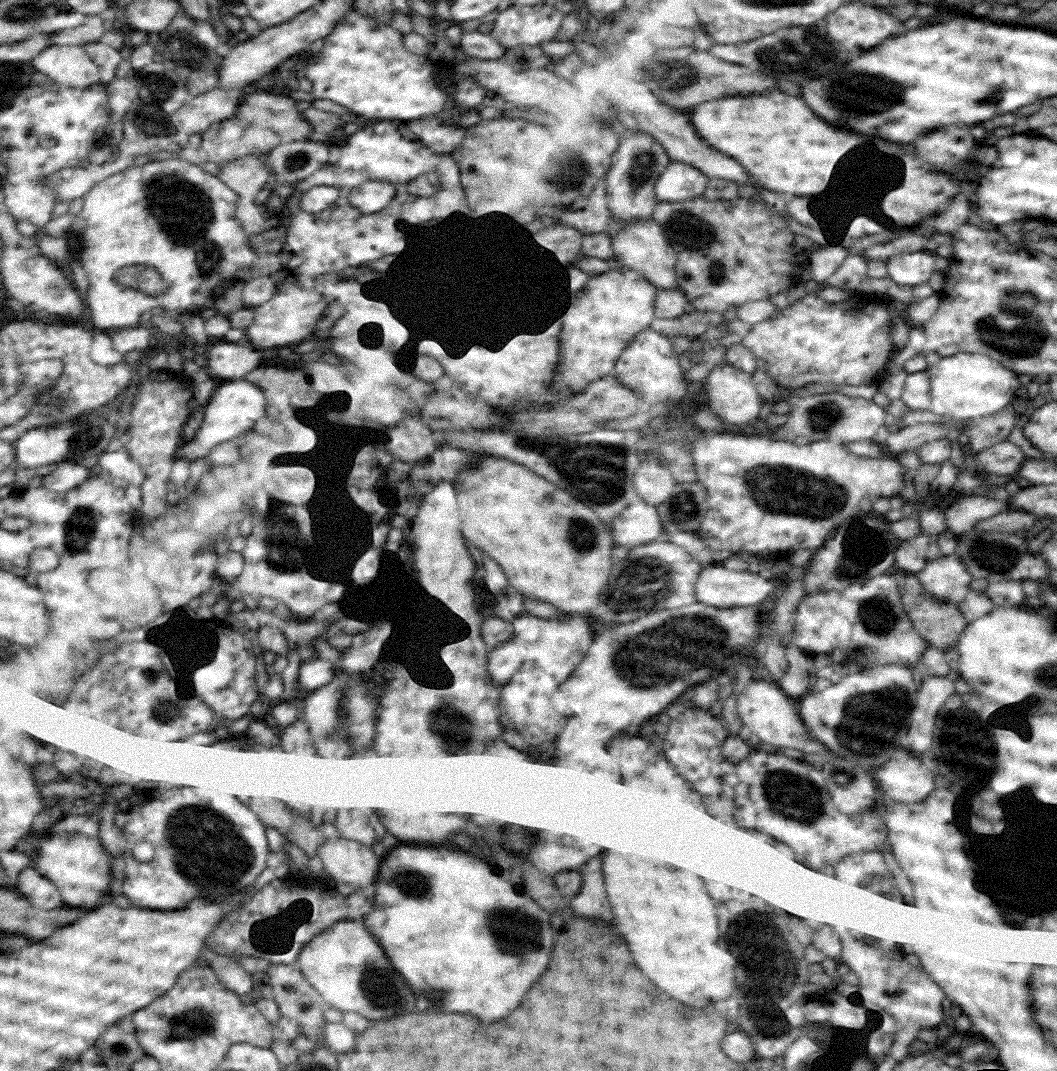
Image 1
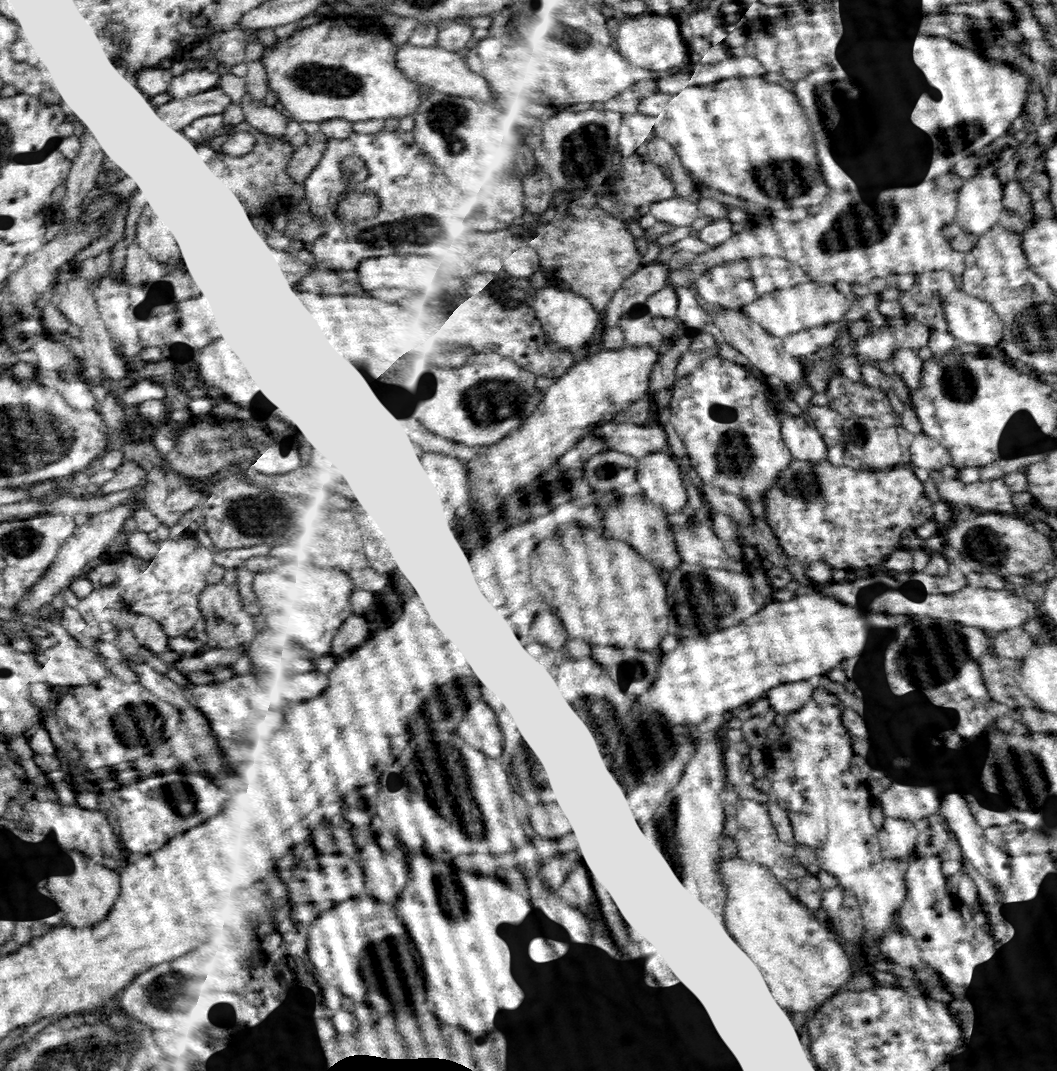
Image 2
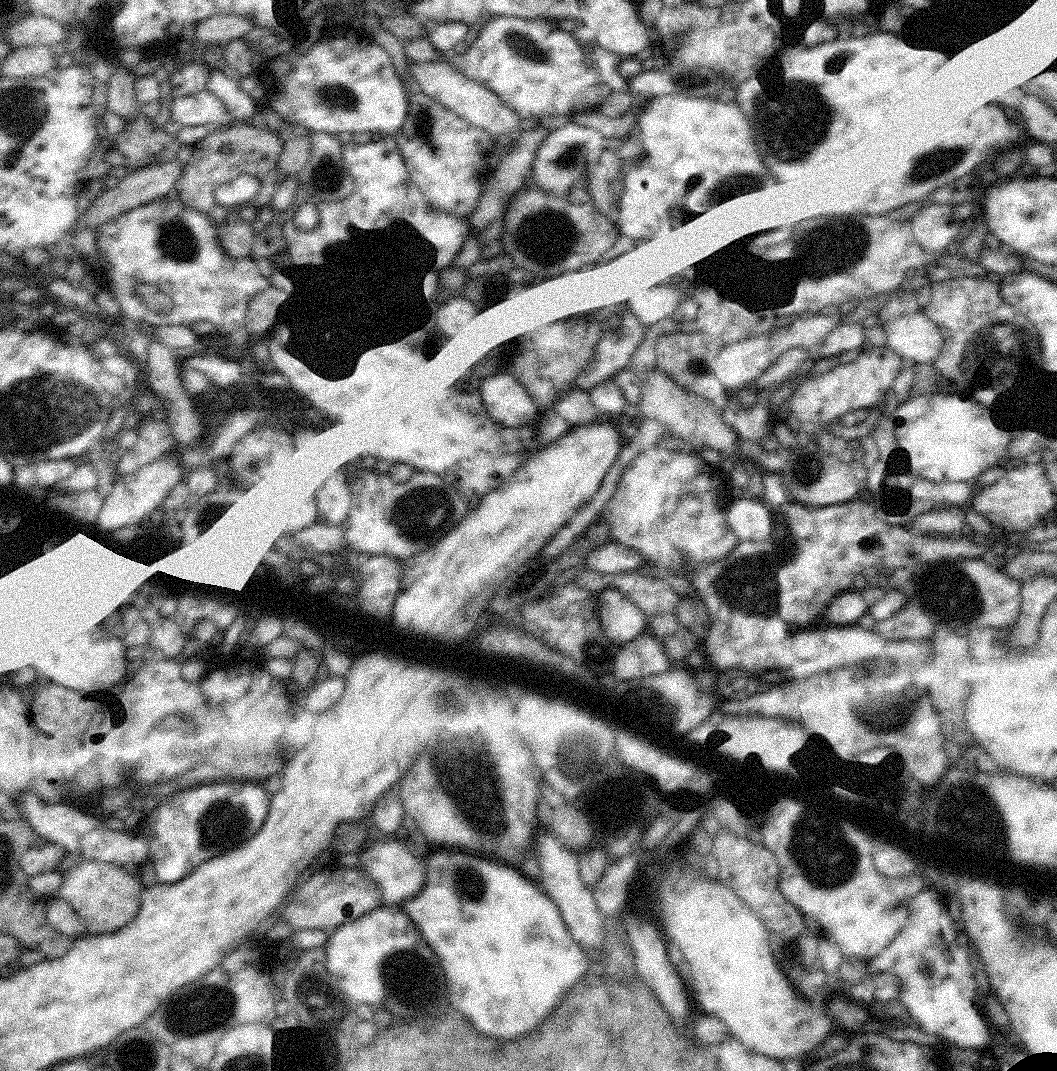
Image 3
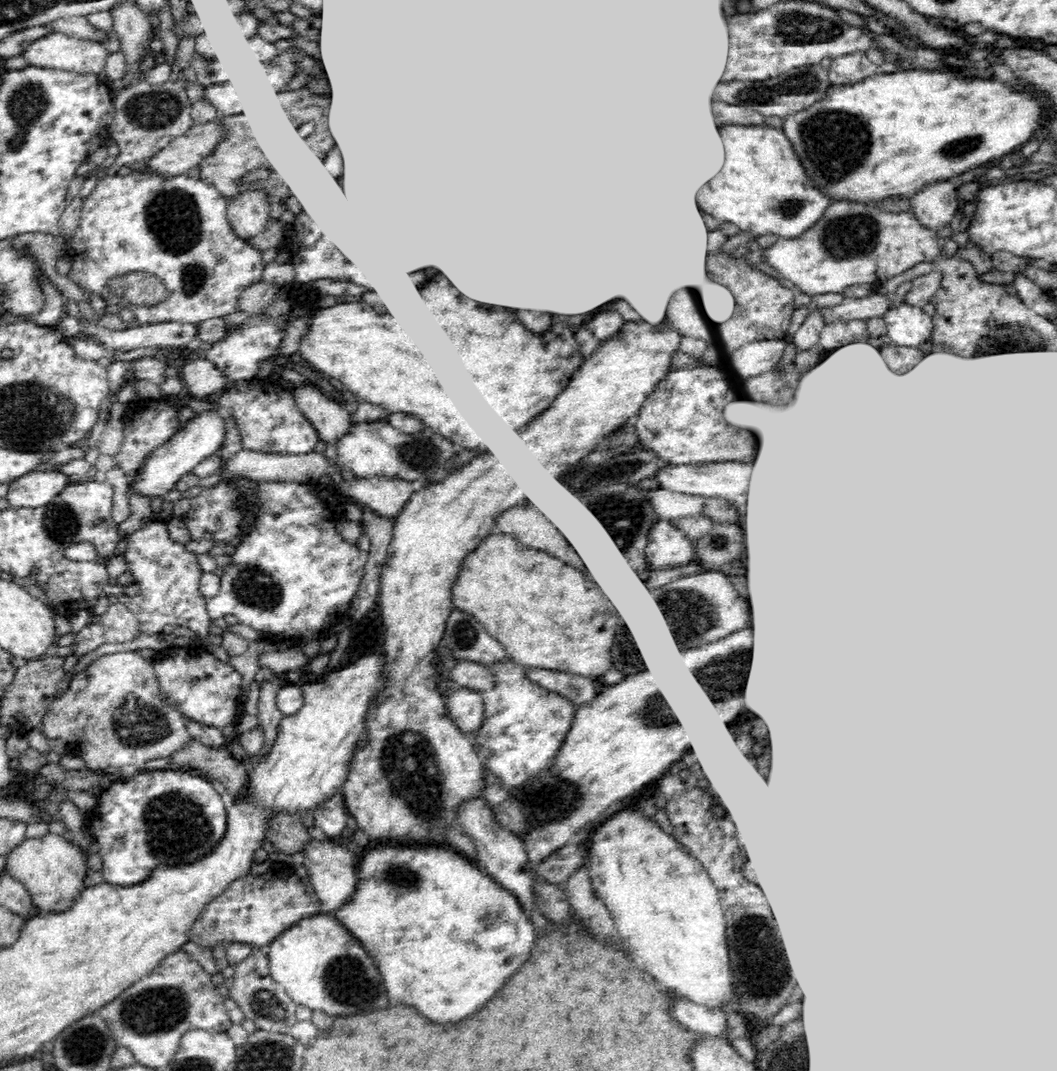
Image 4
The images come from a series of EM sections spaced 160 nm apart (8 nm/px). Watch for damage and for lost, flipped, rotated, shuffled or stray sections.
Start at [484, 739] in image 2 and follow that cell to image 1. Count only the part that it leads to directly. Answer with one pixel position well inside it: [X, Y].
[504, 660]

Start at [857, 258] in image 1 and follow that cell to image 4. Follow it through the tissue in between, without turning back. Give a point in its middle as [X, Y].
[850, 333]

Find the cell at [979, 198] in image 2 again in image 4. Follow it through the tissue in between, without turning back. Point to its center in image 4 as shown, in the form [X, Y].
[934, 206]

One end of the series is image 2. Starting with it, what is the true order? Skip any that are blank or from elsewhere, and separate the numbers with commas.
2, 3, 4, 1

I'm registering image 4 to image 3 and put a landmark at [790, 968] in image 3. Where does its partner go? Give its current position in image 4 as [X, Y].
[751, 951]

